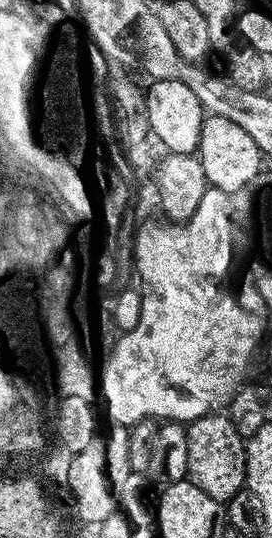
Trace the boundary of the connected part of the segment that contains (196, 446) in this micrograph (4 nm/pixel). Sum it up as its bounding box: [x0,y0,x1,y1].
[187,412,247,503]

